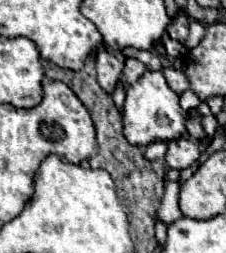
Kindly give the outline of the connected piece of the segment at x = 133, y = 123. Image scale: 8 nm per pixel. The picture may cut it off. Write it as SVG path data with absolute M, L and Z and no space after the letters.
M146 71L134 85L126 89L126 103L122 111L124 137L130 145L150 145L154 141L174 141L186 135L186 111L178 103L178 95L168 87L162 71Z

